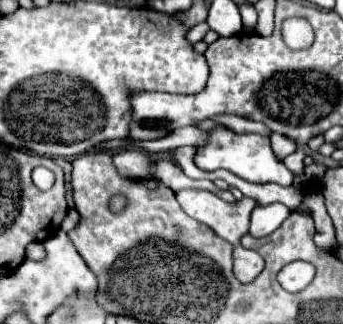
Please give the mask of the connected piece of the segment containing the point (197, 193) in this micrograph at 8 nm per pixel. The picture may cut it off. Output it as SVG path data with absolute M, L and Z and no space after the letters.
M185 188L177 192L177 200L185 214L207 224L217 236L231 244L239 244L241 236L245 236L249 230L249 214L253 210L251 198L243 197L229 204L213 192Z

